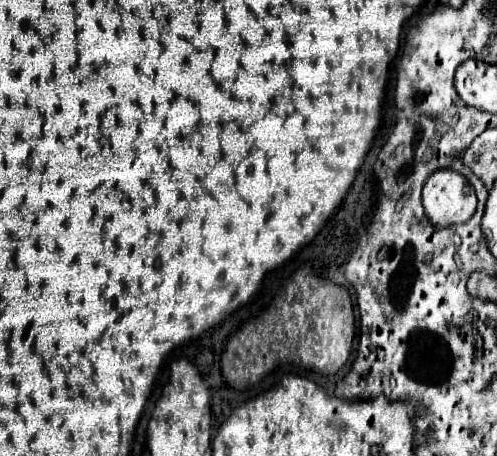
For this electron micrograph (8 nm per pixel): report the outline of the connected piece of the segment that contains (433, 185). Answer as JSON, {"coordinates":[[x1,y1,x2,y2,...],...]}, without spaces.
{"coordinates":[[440,169,426,179,422,189,422,205,430,223,438,229,446,229,466,223,474,215,476,195,460,173]]}

